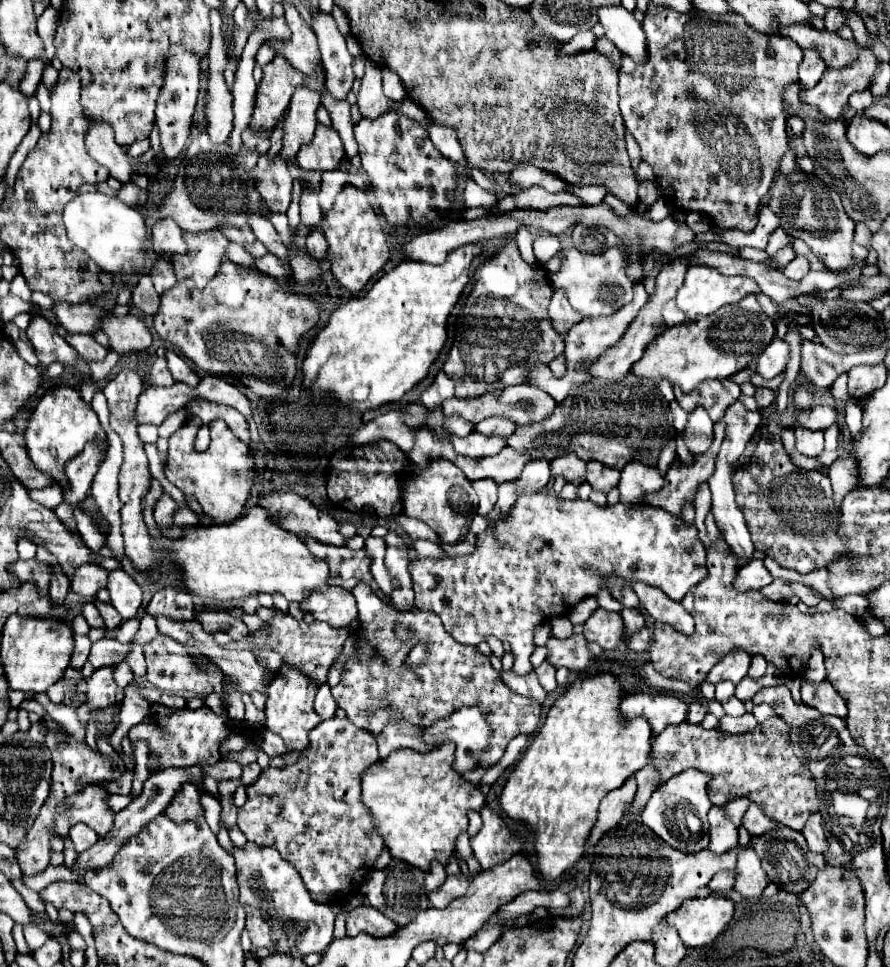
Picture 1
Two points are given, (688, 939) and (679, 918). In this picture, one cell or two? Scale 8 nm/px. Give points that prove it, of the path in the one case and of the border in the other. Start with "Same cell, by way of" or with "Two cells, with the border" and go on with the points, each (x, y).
Same cell, by way of (687, 929)

